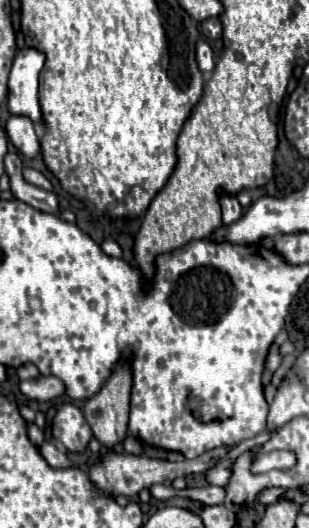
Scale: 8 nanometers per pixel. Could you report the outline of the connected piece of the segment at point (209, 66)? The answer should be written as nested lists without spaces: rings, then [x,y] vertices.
[[[199,39],[197,45],[195,45],[195,59],[197,59],[197,65],[199,65],[201,73],[211,73],[213,71],[215,55],[213,55],[213,49],[209,47],[209,43],[205,43],[203,39]]]

